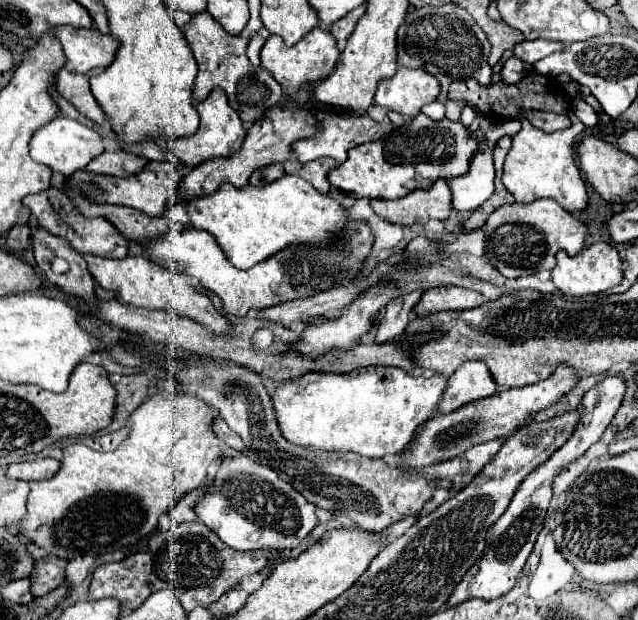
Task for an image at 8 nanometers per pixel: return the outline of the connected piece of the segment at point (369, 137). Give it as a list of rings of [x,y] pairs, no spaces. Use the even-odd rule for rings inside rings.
[[[335,114],[335,116],[327,116],[323,120],[319,120],[319,130],[307,138],[301,138],[299,142],[295,142],[291,146],[293,154],[297,156],[299,162],[311,162],[315,158],[323,158],[323,156],[329,156],[333,160],[337,160],[339,164],[345,162],[347,158],[347,152],[357,146],[357,144],[363,144],[363,142],[373,142],[373,140],[379,140],[383,138],[389,130],[393,128],[391,120],[385,116],[381,122],[369,118],[367,114]]]

